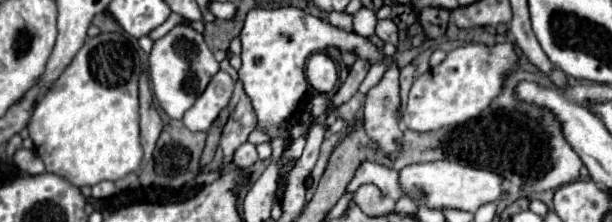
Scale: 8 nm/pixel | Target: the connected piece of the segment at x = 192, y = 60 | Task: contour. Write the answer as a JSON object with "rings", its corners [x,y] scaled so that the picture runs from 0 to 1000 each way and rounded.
{"rings":[[[284,117],[268,171],[252,189],[252,216],[245,234],[245,351],[252,432],[261,459],[265,495],[288,541],[294,541],[301,505],[314,486],[314,468],[330,432],[333,396],[356,315],[359,288],[343,234],[333,162],[310,117]]]}

